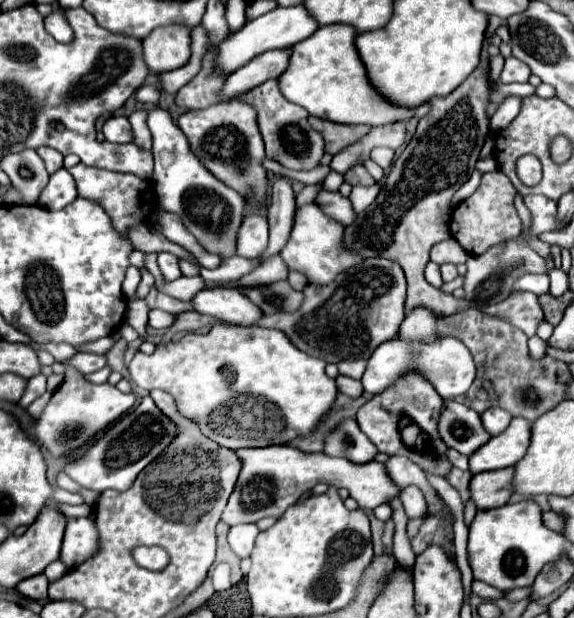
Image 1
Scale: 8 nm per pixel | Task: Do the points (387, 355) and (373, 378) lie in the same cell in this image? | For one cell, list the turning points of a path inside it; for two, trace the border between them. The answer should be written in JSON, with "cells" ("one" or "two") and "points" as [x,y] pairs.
{"cells":"one","points":[[382,366],[374,381]]}

